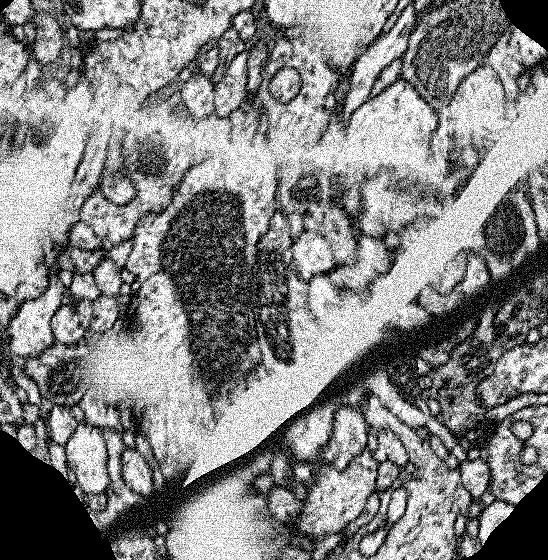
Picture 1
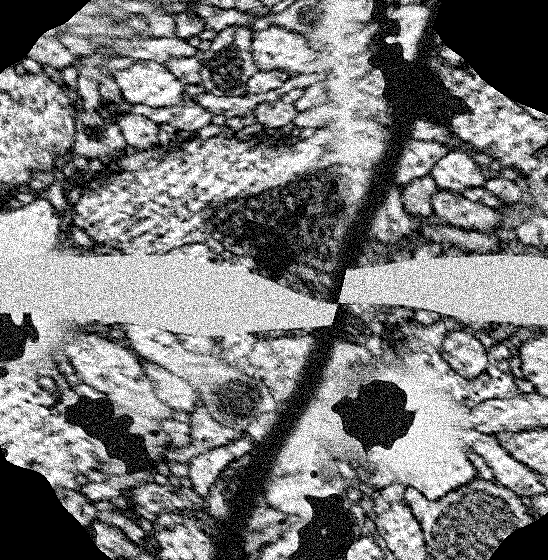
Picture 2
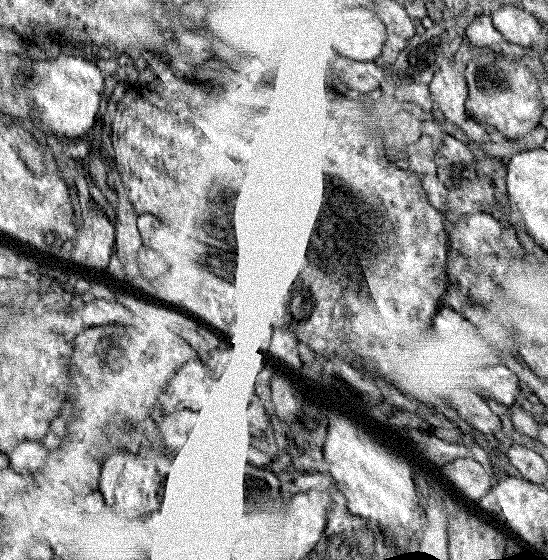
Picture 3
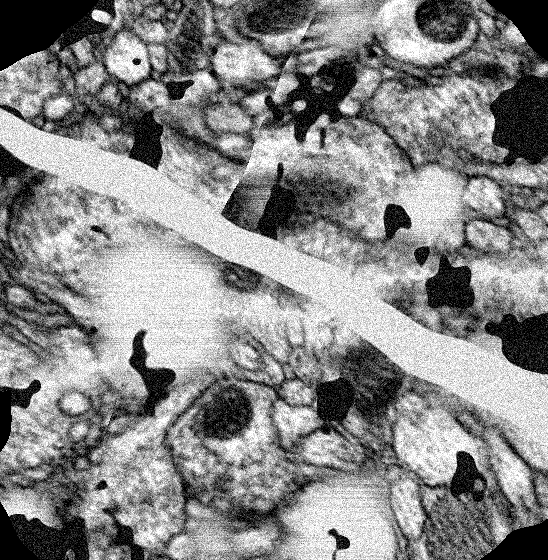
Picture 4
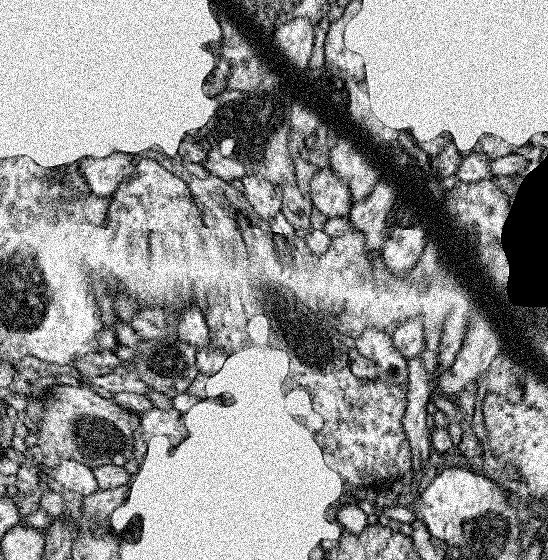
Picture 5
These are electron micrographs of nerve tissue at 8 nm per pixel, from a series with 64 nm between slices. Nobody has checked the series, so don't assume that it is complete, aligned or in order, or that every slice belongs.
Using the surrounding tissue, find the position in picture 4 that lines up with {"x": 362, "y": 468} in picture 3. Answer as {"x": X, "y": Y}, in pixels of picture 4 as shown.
{"x": 423, "y": 445}

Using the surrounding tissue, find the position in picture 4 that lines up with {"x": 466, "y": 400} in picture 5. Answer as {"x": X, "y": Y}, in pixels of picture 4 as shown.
{"x": 44, "y": 340}

